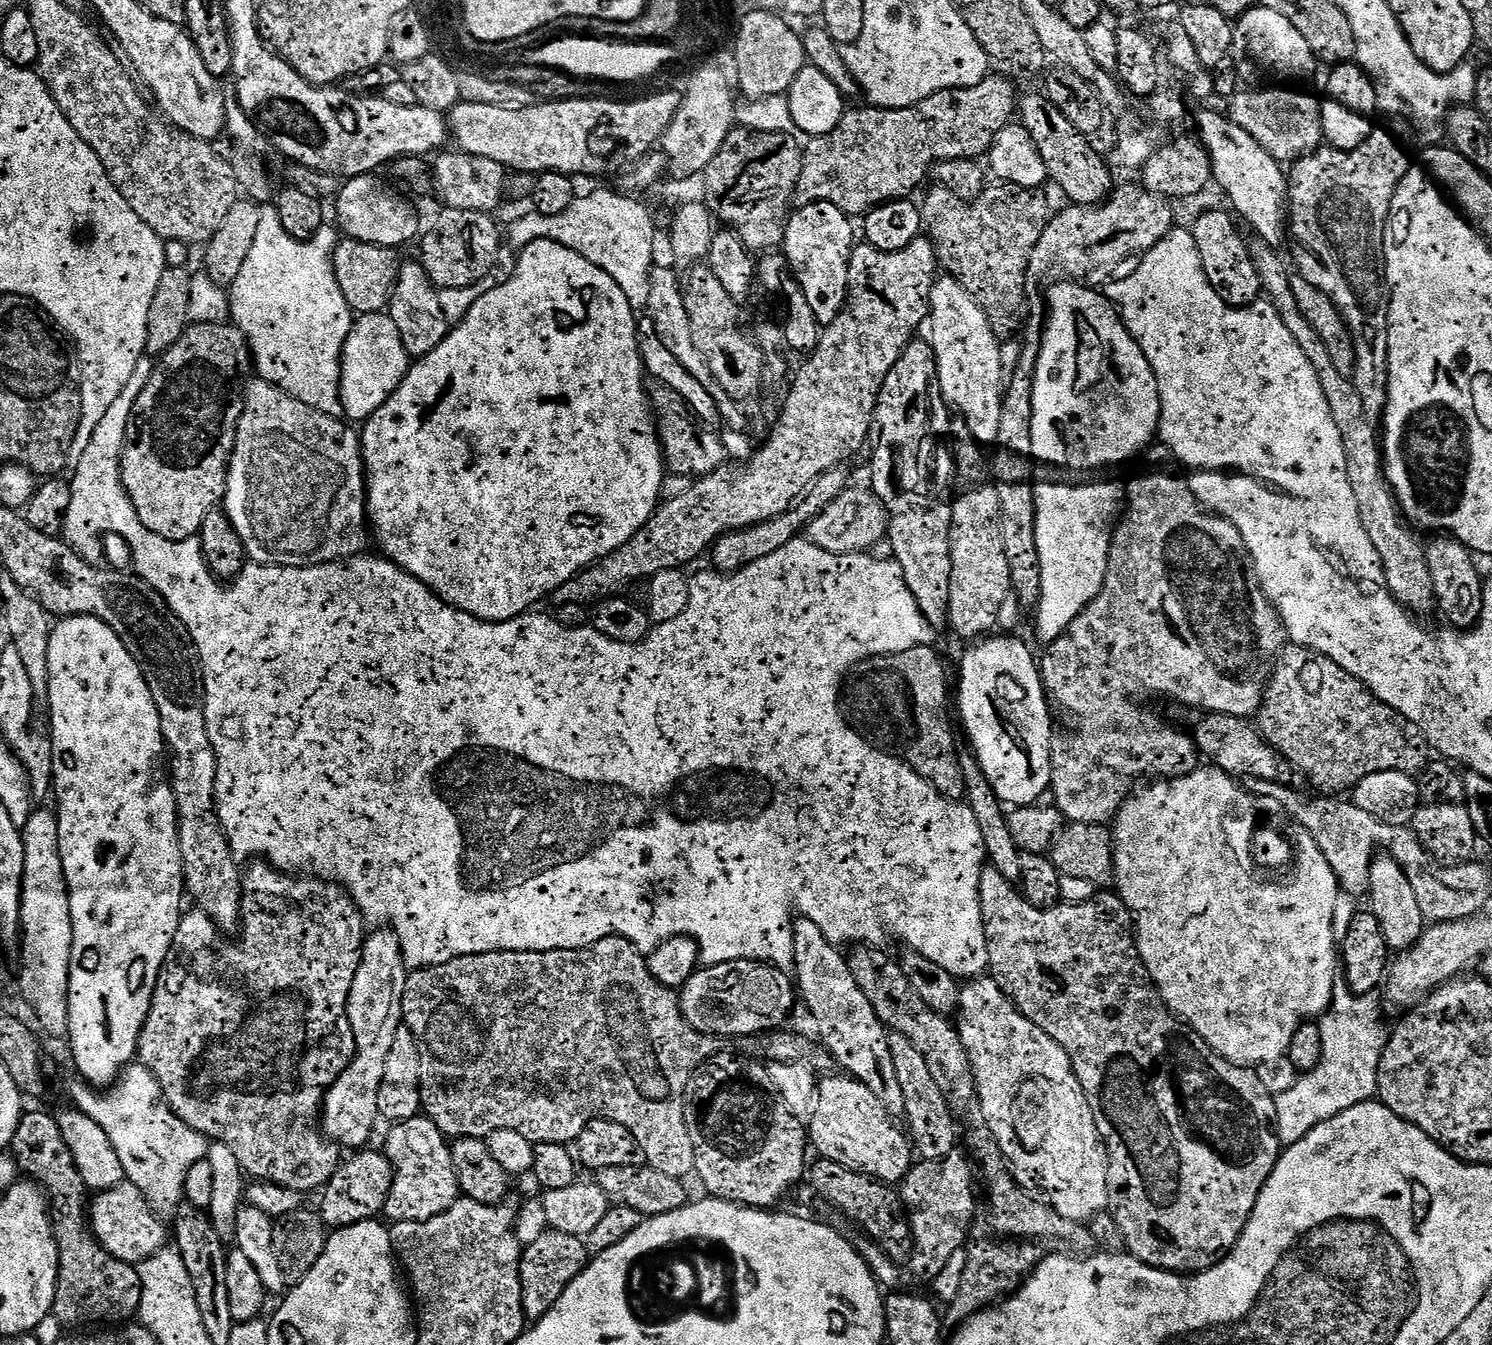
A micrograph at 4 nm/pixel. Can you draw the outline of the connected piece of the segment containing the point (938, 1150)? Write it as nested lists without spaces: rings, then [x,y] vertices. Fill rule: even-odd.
[[[889,1031],[888,1041],[890,1042],[890,1054],[894,1054],[894,1070],[898,1073],[898,1083],[902,1086],[904,1116],[906,1121],[908,1120],[906,1128],[910,1133],[915,1151],[919,1155],[921,1152],[924,1155],[921,1157],[928,1162],[946,1158],[946,1154],[957,1151],[958,1148],[958,1121],[952,1115],[948,1099],[944,1097],[944,1091],[934,1080],[934,1074],[930,1072],[926,1058],[918,1052],[914,1042],[910,1042],[910,1038],[904,1038],[898,1032]]]

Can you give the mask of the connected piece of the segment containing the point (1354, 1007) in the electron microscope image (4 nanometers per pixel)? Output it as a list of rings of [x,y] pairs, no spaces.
[[[1338,978],[1334,982],[1332,1005],[1318,1020],[1320,1040],[1324,1043],[1320,1048],[1320,1061],[1297,1084],[1290,1085],[1284,1093],[1276,1096],[1276,1133],[1281,1145],[1302,1142],[1302,1138],[1306,1138],[1306,1134],[1310,1134],[1314,1126],[1334,1118],[1342,1110],[1350,1110],[1350,1106],[1358,1106],[1377,1095],[1378,1070],[1390,1035],[1389,1025],[1384,1025],[1384,1020],[1380,1017],[1380,1008],[1382,1009],[1381,1001],[1375,995],[1359,996],[1352,992],[1344,978]]]

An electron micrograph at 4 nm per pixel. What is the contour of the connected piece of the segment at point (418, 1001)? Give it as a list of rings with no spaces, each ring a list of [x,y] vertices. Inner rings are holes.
[[[607,936],[598,942],[594,942],[585,948],[575,948],[574,950],[546,950],[545,952],[483,952],[482,954],[470,954],[469,956],[453,956],[450,962],[435,964],[429,968],[418,968],[409,971],[406,982],[404,998],[404,1019],[403,1023],[416,1035],[416,1043],[420,1046],[420,1103],[426,1109],[427,1115],[438,1126],[438,1130],[448,1138],[459,1138],[461,1136],[478,1136],[487,1138],[494,1130],[518,1130],[518,1134],[526,1134],[526,1138],[532,1144],[566,1144],[571,1145],[586,1130],[586,1126],[595,1120],[613,1120],[638,1138],[638,1142],[644,1151],[644,1159],[647,1167],[654,1170],[662,1170],[662,1174],[670,1174],[670,1178],[688,1178],[696,1171],[696,1155],[694,1154],[694,1142],[690,1138],[688,1129],[688,1109],[686,1107],[686,1097],[688,1095],[688,1083],[696,1071],[718,1051],[717,1037],[707,1036],[694,1028],[686,1020],[680,1009],[680,997],[677,989],[662,986],[654,974],[650,974],[645,953],[638,951],[631,942],[624,936]]]

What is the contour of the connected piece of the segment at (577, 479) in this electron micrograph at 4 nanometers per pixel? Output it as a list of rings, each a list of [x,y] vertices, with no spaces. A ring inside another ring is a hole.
[[[535,240],[527,246],[519,249],[518,256],[520,261],[516,264],[516,269],[512,272],[509,280],[501,279],[499,284],[494,286],[488,294],[483,294],[474,302],[469,312],[449,331],[448,337],[441,342],[430,354],[419,357],[409,367],[408,373],[404,375],[404,381],[396,387],[394,394],[378,409],[370,419],[363,421],[362,424],[362,447],[364,450],[364,471],[366,473],[366,499],[368,501],[368,519],[371,531],[374,533],[374,540],[380,543],[379,551],[387,559],[399,568],[405,568],[414,578],[418,578],[427,586],[429,590],[441,596],[450,606],[462,610],[479,620],[489,620],[491,624],[497,624],[503,620],[512,620],[515,616],[523,616],[529,610],[535,609],[539,600],[547,601],[553,592],[558,590],[558,586],[565,584],[571,576],[576,576],[583,568],[600,560],[606,554],[618,550],[633,534],[644,525],[653,512],[656,511],[661,503],[660,487],[666,475],[664,466],[664,453],[660,450],[660,437],[656,430],[656,421],[653,417],[651,407],[648,403],[646,391],[646,373],[644,363],[640,360],[638,350],[638,338],[636,337],[636,326],[638,323],[637,313],[630,306],[626,294],[622,294],[622,286],[606,274],[594,262],[582,258],[574,250],[562,246],[553,240]]]

